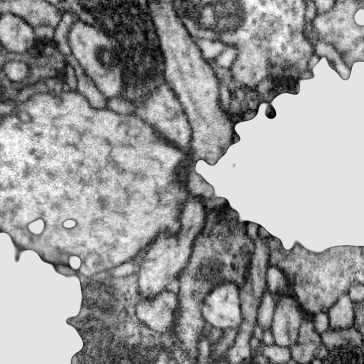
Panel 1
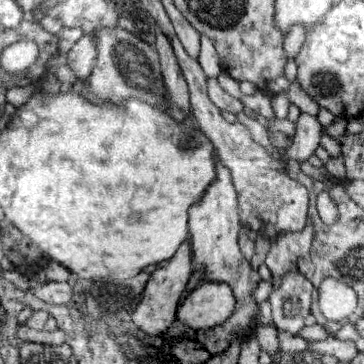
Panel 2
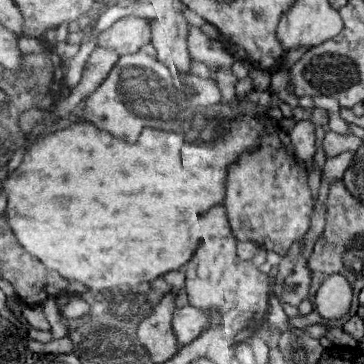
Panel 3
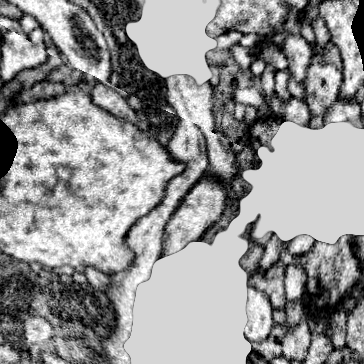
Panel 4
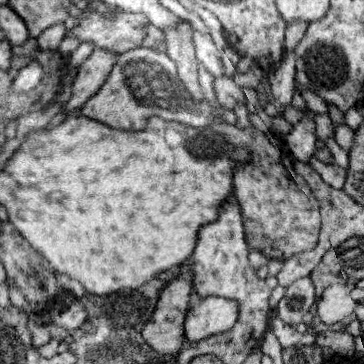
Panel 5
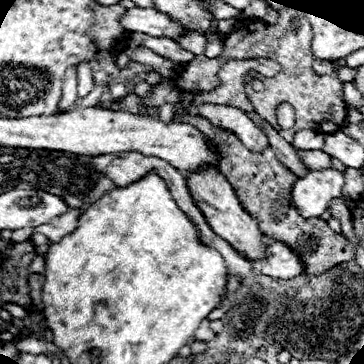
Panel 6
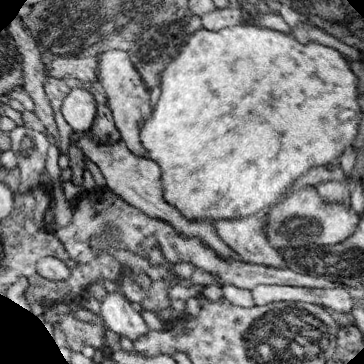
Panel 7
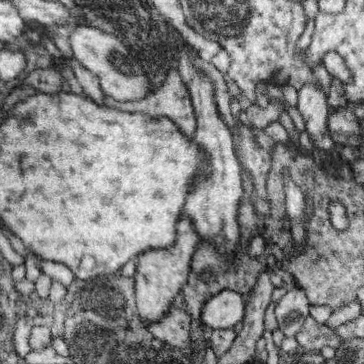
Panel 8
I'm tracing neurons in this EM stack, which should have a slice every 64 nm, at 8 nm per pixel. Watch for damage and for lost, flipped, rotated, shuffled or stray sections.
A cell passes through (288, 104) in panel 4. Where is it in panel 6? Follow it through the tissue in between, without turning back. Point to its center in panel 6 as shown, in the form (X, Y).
(193, 42)

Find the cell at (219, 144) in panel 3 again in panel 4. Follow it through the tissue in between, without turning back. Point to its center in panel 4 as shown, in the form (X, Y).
(62, 186)

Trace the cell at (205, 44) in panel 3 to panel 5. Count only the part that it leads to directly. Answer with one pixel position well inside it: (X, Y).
(207, 51)

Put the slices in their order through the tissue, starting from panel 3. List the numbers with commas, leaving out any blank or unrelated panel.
3, 5, 2, 7, 8, 1, 6, 4

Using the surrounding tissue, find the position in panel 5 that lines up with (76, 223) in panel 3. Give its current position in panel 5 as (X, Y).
(80, 219)

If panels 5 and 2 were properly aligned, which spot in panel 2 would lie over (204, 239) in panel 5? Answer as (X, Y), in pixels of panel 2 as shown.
(196, 226)

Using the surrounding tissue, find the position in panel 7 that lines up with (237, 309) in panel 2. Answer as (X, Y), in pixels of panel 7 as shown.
(62, 118)

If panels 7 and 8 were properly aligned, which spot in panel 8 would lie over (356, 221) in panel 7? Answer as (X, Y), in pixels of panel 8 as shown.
(82, 39)

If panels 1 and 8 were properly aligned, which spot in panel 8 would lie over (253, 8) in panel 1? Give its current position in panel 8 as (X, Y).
(254, 9)

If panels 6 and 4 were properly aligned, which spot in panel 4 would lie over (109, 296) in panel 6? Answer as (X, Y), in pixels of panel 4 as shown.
(58, 175)

